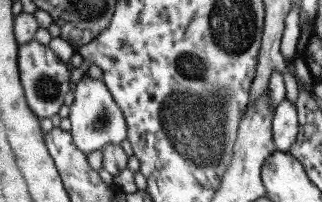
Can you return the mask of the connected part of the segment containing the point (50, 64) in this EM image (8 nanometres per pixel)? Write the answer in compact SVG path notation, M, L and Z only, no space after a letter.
M35 40L18 44L16 63L27 107L39 120L51 118L63 105L64 95L69 90L66 63L58 59L47 45Z

